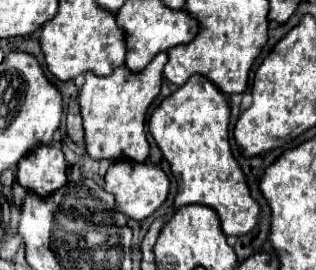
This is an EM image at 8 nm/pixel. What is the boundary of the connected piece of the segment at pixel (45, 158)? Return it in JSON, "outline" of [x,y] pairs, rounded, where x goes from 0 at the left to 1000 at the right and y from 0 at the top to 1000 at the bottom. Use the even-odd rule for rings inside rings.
{"outline":[[[120,541],[57,600],[51,674],[89,711],[152,733],[209,681],[209,630],[215,615],[190,548]]]}

